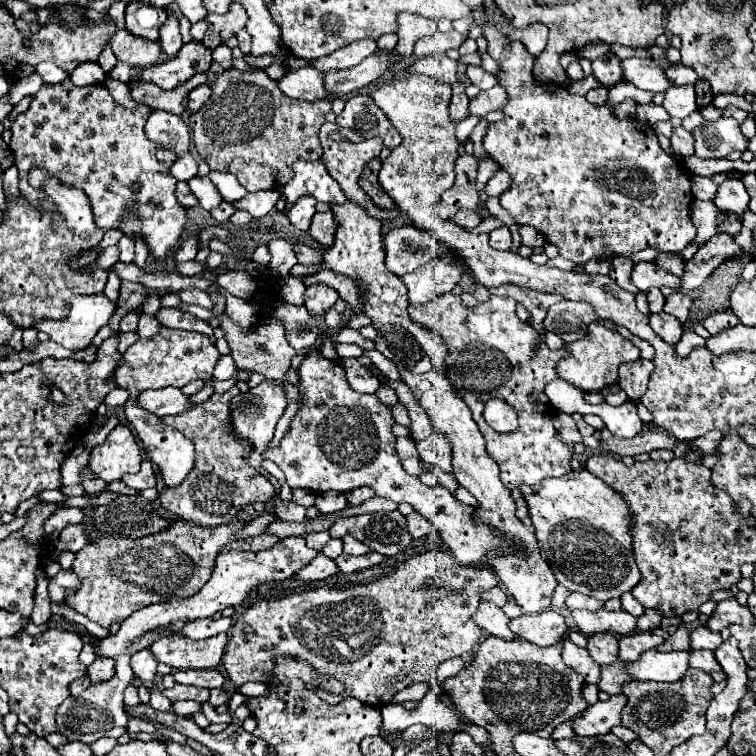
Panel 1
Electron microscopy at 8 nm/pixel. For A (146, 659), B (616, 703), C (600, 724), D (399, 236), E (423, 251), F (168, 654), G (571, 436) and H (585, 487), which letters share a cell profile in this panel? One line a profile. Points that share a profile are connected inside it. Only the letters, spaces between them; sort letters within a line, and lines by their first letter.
A
B C
D E
F
G
H

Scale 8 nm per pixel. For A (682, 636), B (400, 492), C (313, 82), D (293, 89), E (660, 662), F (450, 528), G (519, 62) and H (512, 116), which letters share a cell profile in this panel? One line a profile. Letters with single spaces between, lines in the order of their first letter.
A
B F
C D
E
G H

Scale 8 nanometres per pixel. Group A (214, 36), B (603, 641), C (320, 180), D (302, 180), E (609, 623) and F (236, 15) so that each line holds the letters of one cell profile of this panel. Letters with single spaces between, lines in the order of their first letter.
A F
B
C D
E

